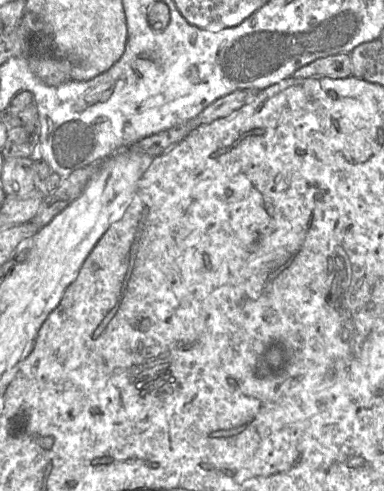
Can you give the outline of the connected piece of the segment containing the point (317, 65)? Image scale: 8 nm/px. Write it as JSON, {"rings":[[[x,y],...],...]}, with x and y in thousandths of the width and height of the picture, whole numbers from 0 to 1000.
{"rings":[[[885,108],[831,118],[776,141],[760,155],[771,159],[904,159],[917,153],[909,108]]]}

